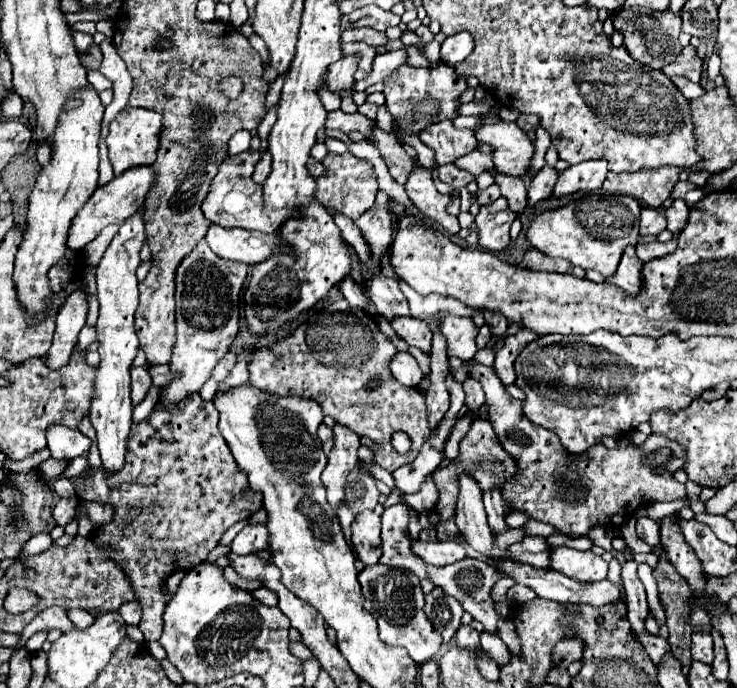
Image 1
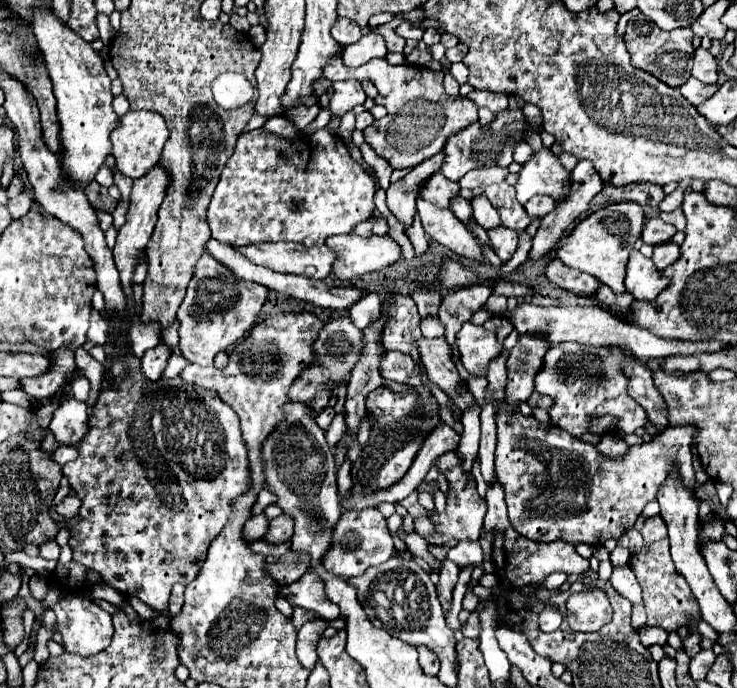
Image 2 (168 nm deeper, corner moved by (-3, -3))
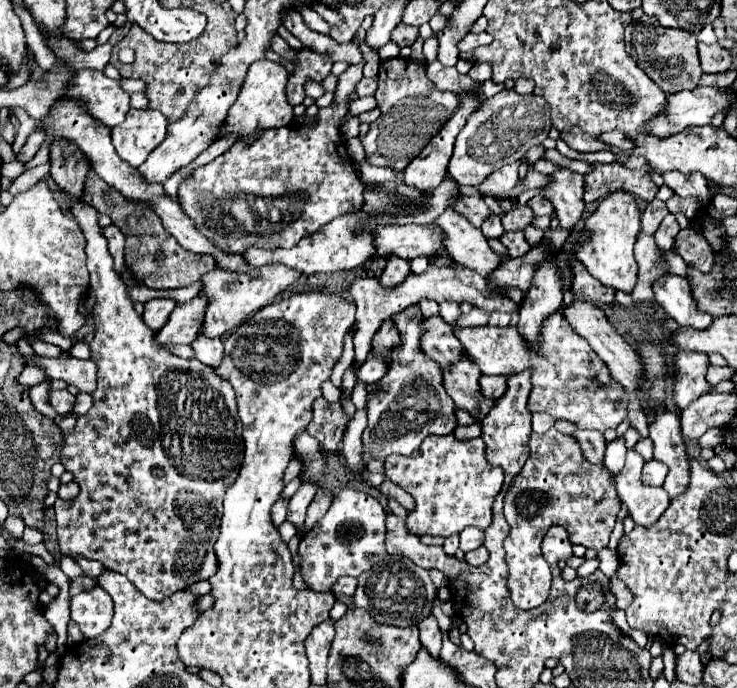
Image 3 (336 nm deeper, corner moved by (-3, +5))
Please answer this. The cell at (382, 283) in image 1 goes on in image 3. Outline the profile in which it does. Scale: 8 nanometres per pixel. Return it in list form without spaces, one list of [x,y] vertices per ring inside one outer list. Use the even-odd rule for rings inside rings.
[[[418,304],[410,310],[402,310],[392,316],[394,324],[398,324],[398,330],[402,334],[402,344],[394,348],[392,352],[392,366],[388,374],[378,382],[374,382],[376,390],[368,396],[368,428],[362,434],[362,444],[364,444],[364,454],[362,462],[364,466],[370,462],[370,458],[380,458],[386,460],[390,454],[402,454],[410,456],[422,440],[430,434],[452,434],[456,428],[456,418],[454,418],[454,402],[442,388],[442,370],[440,366],[430,360],[420,348],[416,348],[416,330],[420,328],[422,332],[422,316]],[[410,328],[410,342],[408,346],[404,344],[404,334]]]

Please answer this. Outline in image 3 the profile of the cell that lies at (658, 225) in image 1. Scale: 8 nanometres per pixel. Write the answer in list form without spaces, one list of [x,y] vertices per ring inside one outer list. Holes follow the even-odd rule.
[[[668,214],[662,224],[658,226],[658,232],[654,232],[654,240],[658,244],[658,248],[662,250],[672,250],[672,244],[674,244],[674,236],[680,232],[678,228],[678,222],[676,222],[676,216],[674,214]]]

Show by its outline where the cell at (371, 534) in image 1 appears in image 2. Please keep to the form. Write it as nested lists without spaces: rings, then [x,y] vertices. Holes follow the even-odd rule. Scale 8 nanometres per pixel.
[[[378,508],[350,510],[340,514],[338,524],[334,526],[330,550],[322,558],[322,566],[330,574],[348,580],[352,576],[362,576],[370,566],[386,562],[392,554],[394,554],[394,542],[386,526],[386,518],[380,514],[380,510]]]

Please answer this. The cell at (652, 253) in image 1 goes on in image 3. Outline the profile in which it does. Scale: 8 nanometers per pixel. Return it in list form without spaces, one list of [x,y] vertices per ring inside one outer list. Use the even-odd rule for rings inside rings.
[[[690,228],[680,230],[674,238],[674,250],[688,262],[694,264],[702,272],[710,272],[714,264],[714,250],[706,242],[706,238],[700,232],[694,232]]]

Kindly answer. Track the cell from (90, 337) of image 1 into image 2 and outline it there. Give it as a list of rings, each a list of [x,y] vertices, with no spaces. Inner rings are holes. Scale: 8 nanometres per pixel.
[[[78,376],[78,380],[72,384],[72,390],[74,390],[74,398],[76,398],[76,400],[88,402],[88,396],[90,396],[90,382],[88,382],[84,376]]]

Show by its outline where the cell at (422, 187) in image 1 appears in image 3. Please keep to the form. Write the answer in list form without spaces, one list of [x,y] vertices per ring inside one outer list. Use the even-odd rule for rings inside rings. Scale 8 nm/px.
[[[446,208],[446,212],[440,214],[434,224],[438,224],[442,232],[446,232],[444,248],[454,258],[454,262],[468,266],[482,276],[500,266],[500,256],[490,250],[480,228],[474,228],[452,208]]]

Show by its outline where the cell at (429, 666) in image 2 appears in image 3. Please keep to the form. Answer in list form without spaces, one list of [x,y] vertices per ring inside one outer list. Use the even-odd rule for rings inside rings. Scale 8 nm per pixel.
[[[428,616],[418,626],[420,626],[420,644],[434,658],[438,658],[438,652],[440,652],[440,646],[442,646],[442,632],[440,632],[440,628],[436,624],[436,618],[434,616]]]

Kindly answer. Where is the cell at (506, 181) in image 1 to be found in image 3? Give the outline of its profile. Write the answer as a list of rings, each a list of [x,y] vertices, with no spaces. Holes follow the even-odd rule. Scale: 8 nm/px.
[[[512,200],[512,204],[514,208],[502,216],[502,226],[504,230],[524,230],[532,222],[534,214],[530,206],[522,206],[518,204],[518,200]]]

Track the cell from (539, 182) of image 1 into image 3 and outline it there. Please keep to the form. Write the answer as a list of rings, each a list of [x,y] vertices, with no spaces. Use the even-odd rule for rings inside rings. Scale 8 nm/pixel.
[[[534,196],[528,200],[528,206],[534,210],[534,216],[550,216],[554,212],[552,204],[548,200],[544,200],[542,196]]]

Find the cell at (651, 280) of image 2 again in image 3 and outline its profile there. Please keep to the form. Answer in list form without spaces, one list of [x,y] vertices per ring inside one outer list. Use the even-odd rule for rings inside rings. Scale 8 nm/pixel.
[[[672,272],[662,276],[662,280],[654,282],[654,296],[656,302],[666,310],[666,314],[674,318],[680,326],[706,328],[712,322],[708,314],[696,310],[694,298],[690,294],[690,284],[684,276]]]

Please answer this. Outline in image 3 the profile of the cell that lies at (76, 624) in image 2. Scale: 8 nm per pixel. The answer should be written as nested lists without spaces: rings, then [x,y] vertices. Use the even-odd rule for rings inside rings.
[[[100,588],[80,592],[70,600],[70,618],[76,622],[84,638],[98,638],[112,622],[112,598]]]

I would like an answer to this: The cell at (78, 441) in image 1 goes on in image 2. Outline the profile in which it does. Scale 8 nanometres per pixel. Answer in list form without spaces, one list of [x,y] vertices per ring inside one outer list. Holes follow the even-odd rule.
[[[78,400],[62,402],[50,422],[50,430],[58,444],[78,444],[86,432],[88,406]]]

